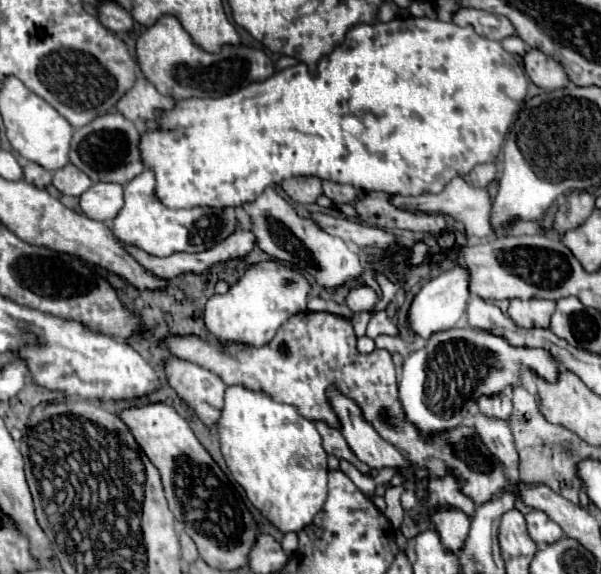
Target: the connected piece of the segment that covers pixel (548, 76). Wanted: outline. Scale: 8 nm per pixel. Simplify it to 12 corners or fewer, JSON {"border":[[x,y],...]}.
{"border":[[538,49],[524,55],[528,77],[540,89],[570,83],[564,67]]}

